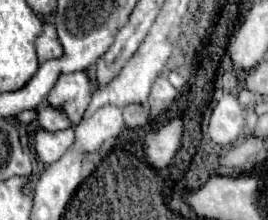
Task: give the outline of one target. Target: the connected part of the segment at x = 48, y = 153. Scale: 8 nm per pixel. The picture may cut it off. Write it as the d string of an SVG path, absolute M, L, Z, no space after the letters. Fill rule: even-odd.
M36 130L36 154L42 160L42 164L52 164L60 160L74 142L74 130L58 130L58 132L46 132L46 130Z

